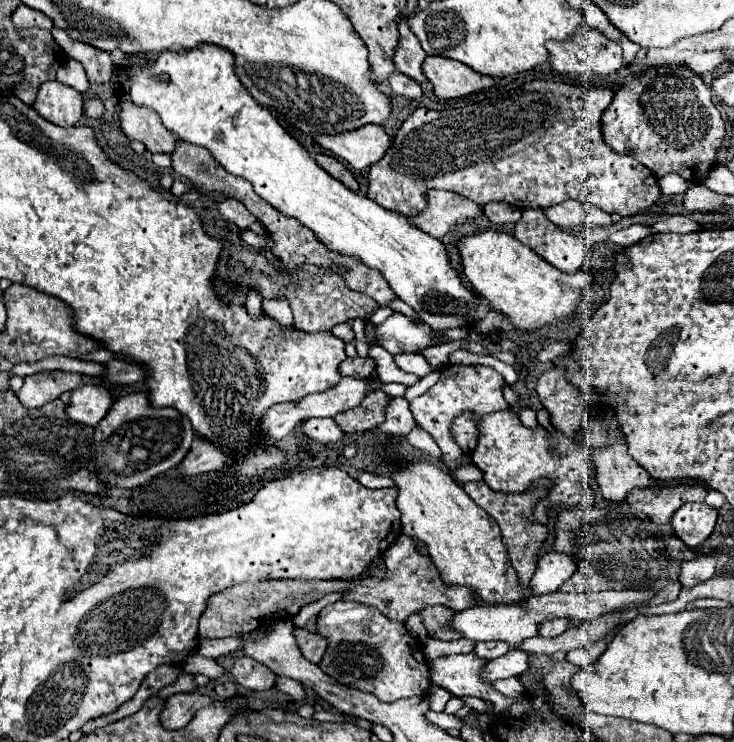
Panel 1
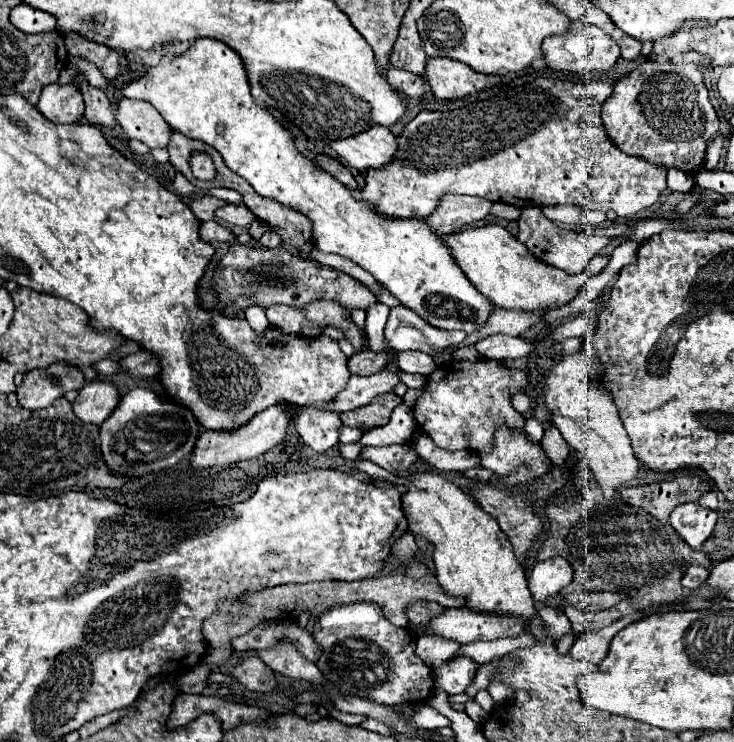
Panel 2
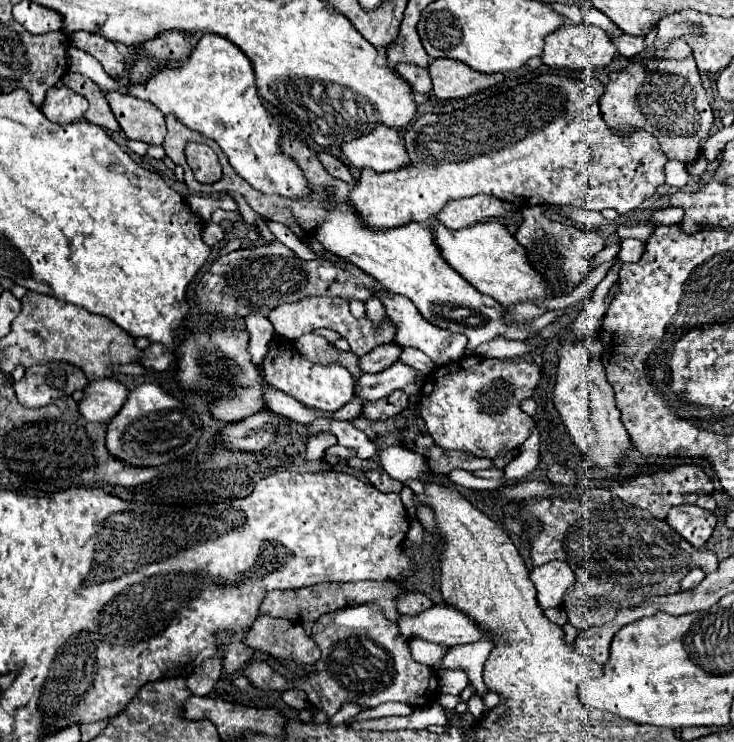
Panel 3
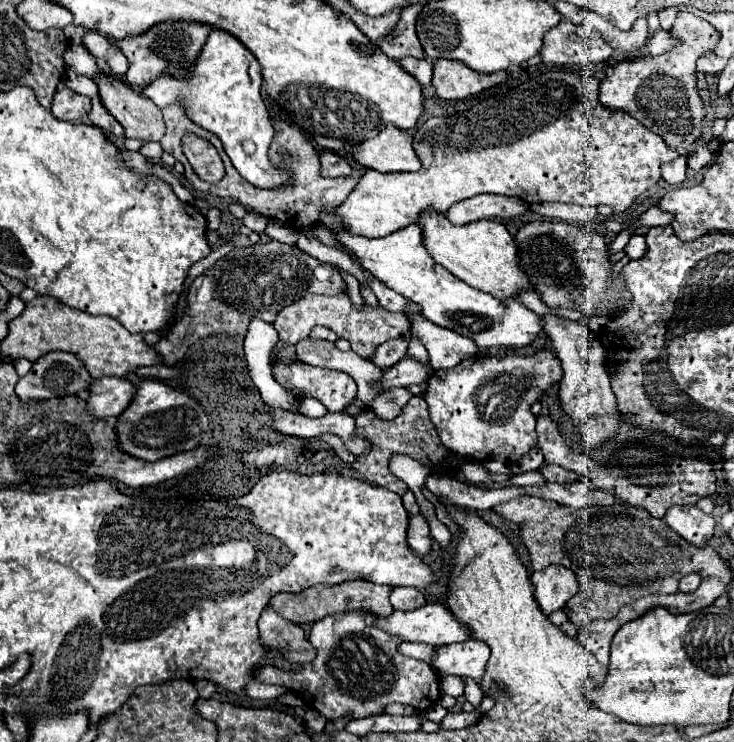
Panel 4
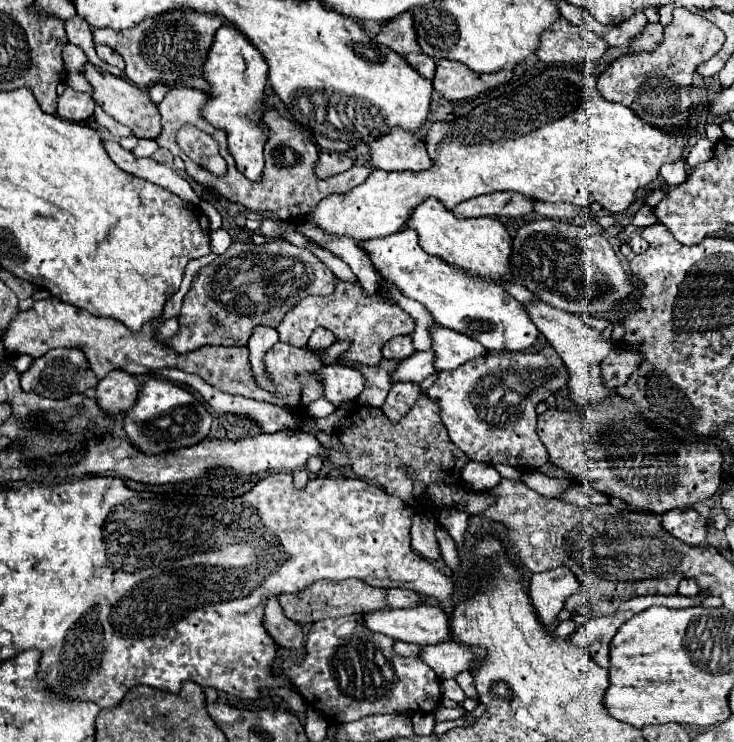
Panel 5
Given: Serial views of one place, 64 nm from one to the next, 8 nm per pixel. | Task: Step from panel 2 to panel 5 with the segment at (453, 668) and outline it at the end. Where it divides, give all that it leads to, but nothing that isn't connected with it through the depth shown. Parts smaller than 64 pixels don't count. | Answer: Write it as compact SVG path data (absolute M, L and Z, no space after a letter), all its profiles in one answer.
M442 680L442 696L450 698L454 702L462 702L466 698L466 694L462 692L462 688L456 684L456 680Z

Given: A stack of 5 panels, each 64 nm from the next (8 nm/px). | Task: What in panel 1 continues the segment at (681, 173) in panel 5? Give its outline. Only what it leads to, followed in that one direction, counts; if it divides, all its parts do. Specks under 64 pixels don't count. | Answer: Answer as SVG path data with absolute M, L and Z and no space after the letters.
M670 172L660 178L660 188L662 188L662 194L674 196L674 194L684 194L690 188L690 182L682 180L682 176Z

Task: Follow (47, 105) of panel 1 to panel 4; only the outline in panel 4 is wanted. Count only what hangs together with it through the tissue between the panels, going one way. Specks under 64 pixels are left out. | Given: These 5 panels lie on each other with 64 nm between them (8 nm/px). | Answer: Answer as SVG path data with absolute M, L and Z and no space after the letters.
M70 88L58 90L54 96L54 104L52 104L52 114L58 120L66 120L66 122L74 122L74 120L82 120L88 116L92 104L88 96L76 94Z

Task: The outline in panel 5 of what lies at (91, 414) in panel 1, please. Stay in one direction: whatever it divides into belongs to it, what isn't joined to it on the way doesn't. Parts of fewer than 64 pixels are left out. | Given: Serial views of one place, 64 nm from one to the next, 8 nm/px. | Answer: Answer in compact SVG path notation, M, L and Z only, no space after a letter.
M114 370L110 372L110 376L98 382L96 402L104 412L118 414L130 410L136 404L138 392L140 392L140 382L136 380L136 376L122 370Z

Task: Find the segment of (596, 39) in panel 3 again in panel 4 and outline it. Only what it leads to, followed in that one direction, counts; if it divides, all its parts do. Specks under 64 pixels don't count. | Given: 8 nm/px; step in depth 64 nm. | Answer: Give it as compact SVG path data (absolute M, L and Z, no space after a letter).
M560 20L558 26L554 26L552 30L548 30L544 34L544 46L540 50L542 62L544 64L554 64L554 66L572 66L574 64L580 68L586 68L588 64L604 62L610 56L612 56L612 47L606 43L598 32L586 30L586 28L576 26L568 20Z

